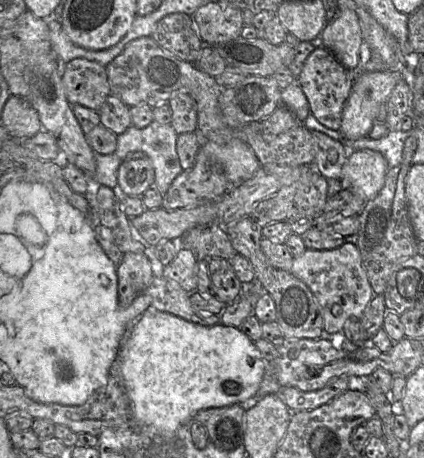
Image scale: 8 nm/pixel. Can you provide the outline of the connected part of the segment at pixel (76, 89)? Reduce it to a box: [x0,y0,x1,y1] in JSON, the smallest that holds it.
[62,58,111,112]

